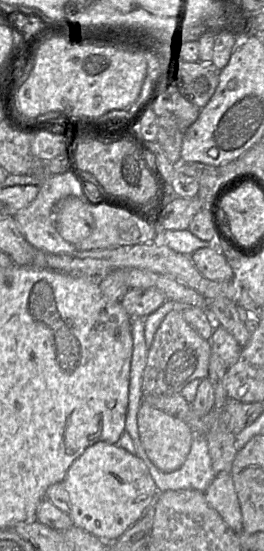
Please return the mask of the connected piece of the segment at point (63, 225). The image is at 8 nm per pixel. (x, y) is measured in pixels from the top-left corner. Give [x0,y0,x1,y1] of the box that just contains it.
[54,196,95,244]

